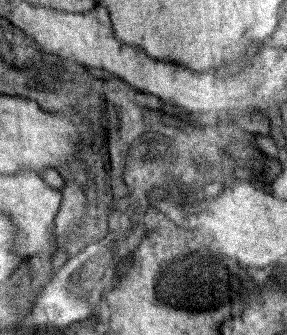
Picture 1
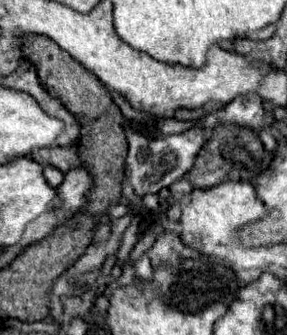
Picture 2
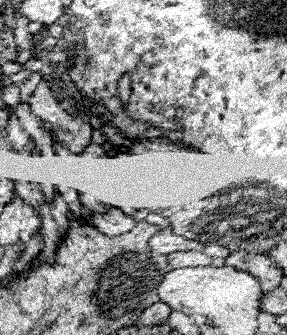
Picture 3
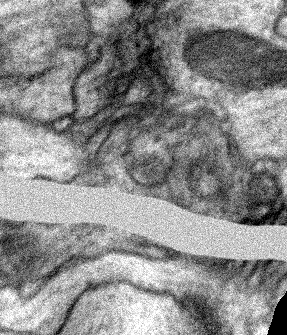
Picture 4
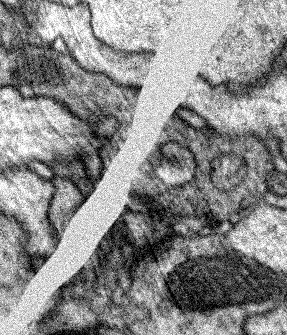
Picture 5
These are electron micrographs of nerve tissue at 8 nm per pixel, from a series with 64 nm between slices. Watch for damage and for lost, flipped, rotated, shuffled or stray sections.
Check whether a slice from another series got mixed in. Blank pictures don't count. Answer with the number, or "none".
3

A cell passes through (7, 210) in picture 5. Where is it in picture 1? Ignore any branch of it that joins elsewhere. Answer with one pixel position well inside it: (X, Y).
(32, 206)

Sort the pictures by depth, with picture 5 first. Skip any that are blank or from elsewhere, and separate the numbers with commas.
5, 4, 1, 2

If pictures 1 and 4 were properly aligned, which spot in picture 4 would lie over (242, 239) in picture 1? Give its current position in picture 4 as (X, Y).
(262, 104)

